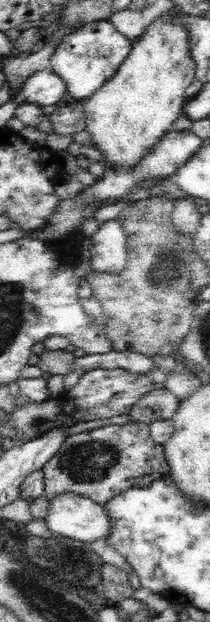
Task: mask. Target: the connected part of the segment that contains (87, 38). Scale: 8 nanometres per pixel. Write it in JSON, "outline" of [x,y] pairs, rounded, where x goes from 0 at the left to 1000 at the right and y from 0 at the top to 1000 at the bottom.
{"outline":[[[519,31],[433,34],[300,61],[243,90],[238,111],[314,132],[314,148],[357,159],[352,166],[395,166],[619,92],[624,69]]]}

